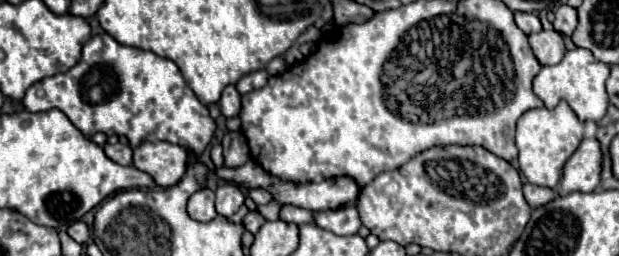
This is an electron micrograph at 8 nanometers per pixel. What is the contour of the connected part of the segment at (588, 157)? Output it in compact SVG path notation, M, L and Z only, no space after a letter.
M586 138L578 150L568 158L560 186L556 192L572 194L572 192L590 192L600 186L600 144L594 138Z

